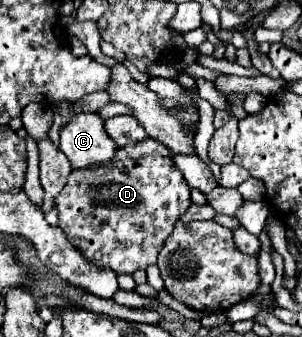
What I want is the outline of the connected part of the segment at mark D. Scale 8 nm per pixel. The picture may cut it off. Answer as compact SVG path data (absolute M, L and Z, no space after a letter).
M144 139L132 147L118 149L108 165L72 171L68 185L56 199L56 209L60 229L92 265L112 269L118 275L132 275L138 269L156 265L166 237L172 233L174 223L186 213L190 203L190 189L184 183L182 173L172 163L172 151L154 139Z

